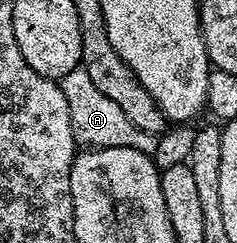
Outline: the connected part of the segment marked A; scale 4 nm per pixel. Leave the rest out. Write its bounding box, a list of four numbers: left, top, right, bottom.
[58,65,152,149]

